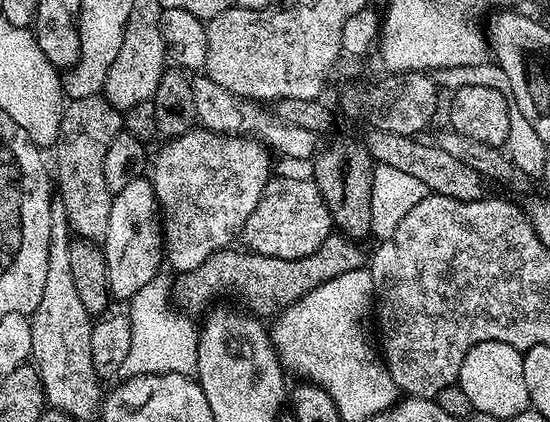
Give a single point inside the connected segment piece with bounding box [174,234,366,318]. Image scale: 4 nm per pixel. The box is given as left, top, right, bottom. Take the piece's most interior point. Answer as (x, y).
(266, 285)

